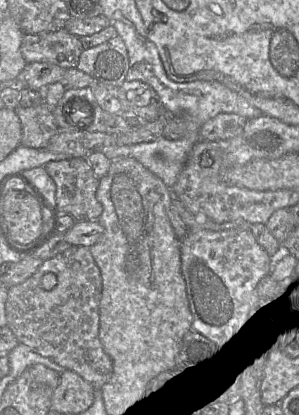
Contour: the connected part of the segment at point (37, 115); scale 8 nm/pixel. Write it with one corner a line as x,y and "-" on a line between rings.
44,103
35,107
19,106
16,109
22,126
21,145
36,149
48,146
60,131
52,110

